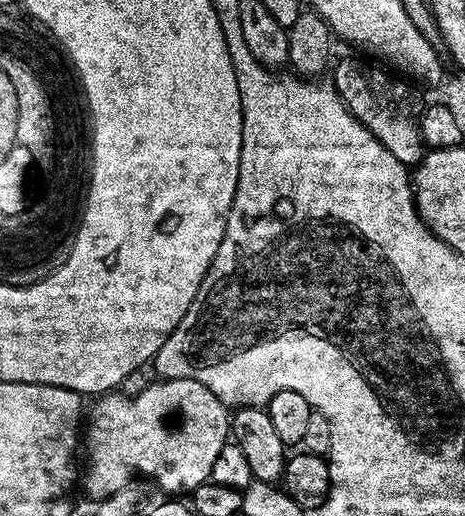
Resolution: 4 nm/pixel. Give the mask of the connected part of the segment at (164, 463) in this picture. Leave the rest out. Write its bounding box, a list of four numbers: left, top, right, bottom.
[84,378,232,498]

